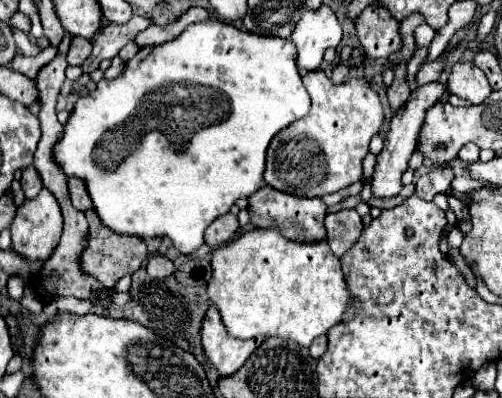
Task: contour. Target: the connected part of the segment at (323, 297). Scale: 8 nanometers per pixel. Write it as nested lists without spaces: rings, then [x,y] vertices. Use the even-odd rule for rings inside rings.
[[[250,229],[224,247],[218,247],[212,255],[208,297],[220,309],[230,335],[238,339],[252,339],[258,335],[282,337],[302,347],[310,347],[318,335],[326,335],[334,325],[342,323],[344,313],[354,301],[344,281],[340,261],[330,251],[326,239],[316,243],[298,243],[284,239],[276,229]]]

